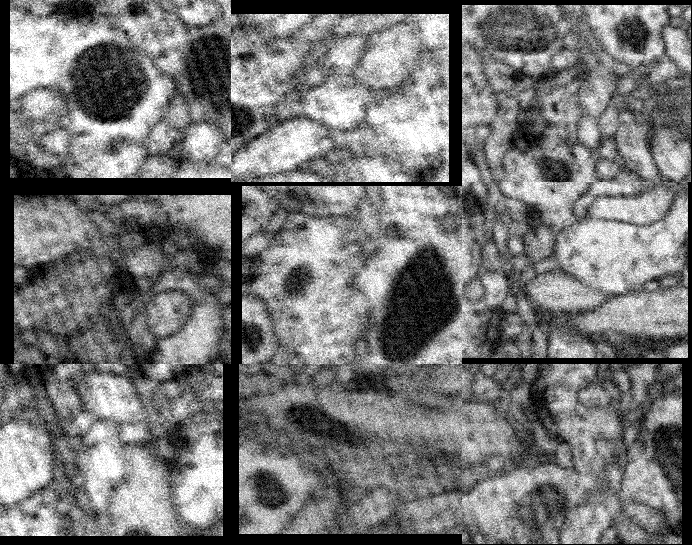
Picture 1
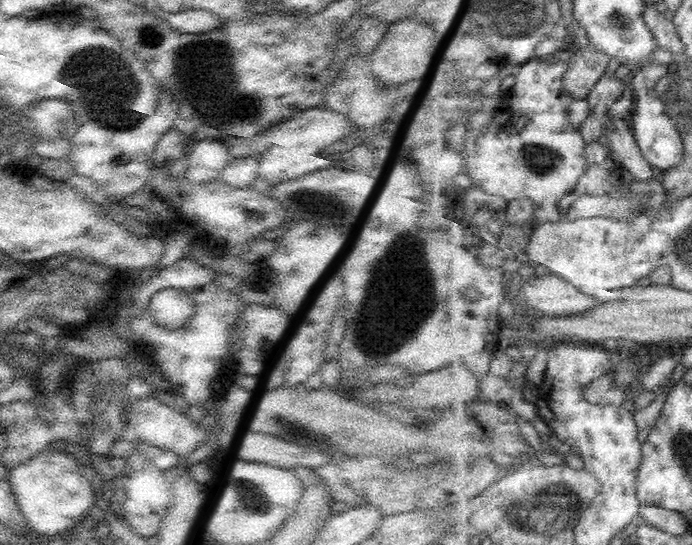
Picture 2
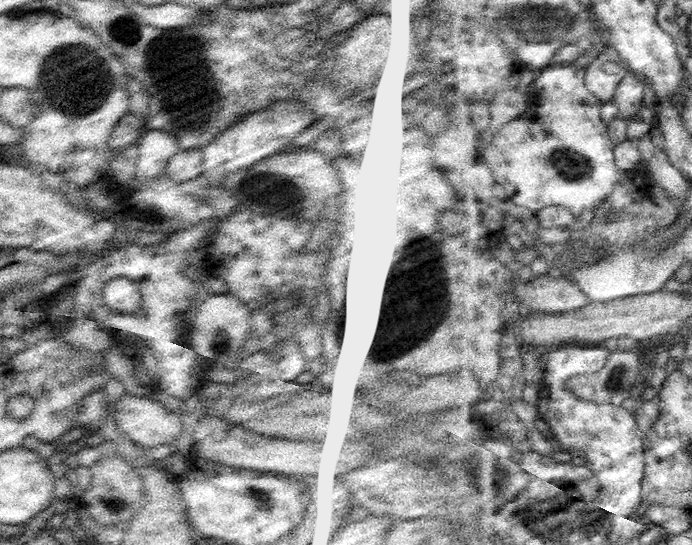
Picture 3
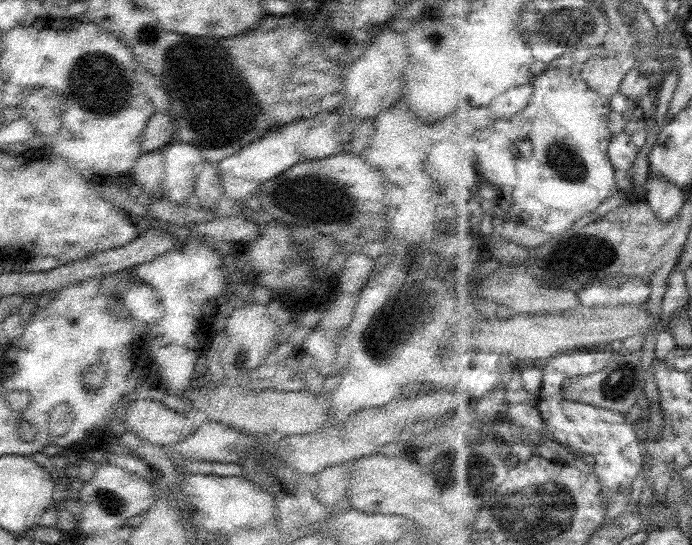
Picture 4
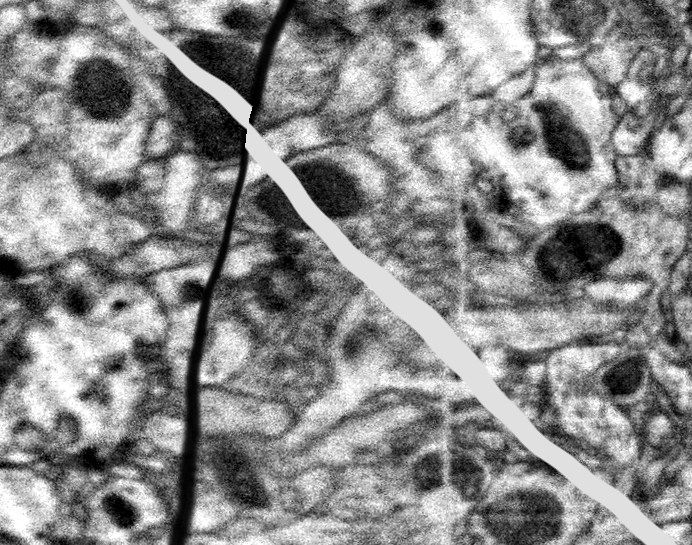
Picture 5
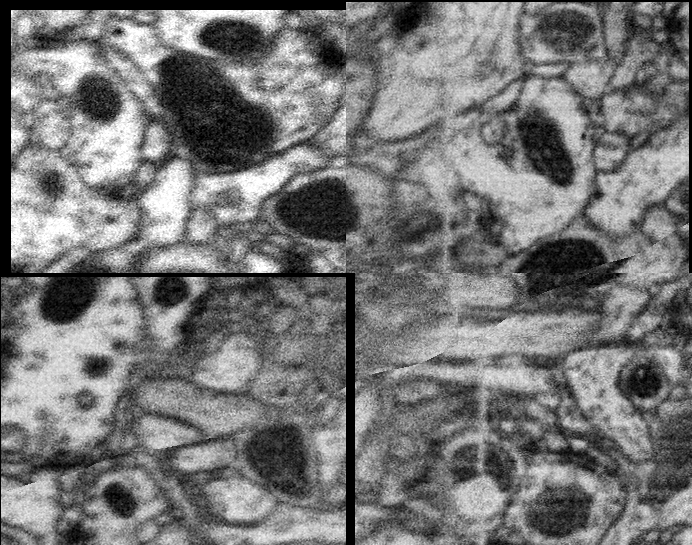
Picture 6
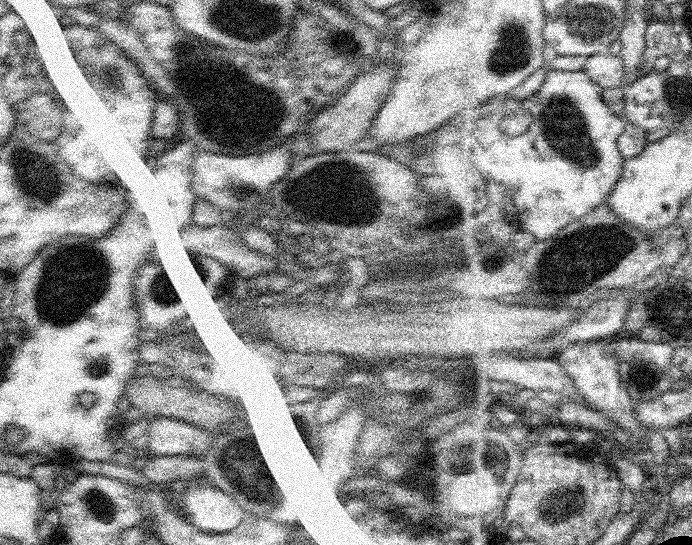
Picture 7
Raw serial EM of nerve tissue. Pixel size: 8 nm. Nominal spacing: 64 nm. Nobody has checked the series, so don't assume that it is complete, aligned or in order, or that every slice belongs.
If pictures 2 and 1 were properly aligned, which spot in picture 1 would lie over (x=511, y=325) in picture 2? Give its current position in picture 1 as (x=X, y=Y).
(x=512, y=321)

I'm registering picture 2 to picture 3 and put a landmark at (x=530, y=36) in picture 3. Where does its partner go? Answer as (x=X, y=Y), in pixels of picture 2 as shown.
(x=512, y=30)

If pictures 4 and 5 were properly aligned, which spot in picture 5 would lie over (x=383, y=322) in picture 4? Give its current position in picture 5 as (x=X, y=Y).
(x=364, y=329)

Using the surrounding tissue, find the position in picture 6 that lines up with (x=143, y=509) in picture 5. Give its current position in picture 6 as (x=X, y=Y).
(x=143, y=497)

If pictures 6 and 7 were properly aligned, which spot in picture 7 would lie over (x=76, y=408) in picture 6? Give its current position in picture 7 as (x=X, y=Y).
(x=77, y=407)

